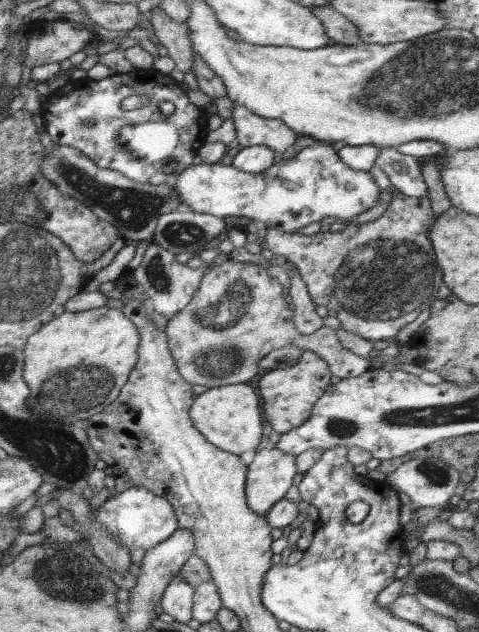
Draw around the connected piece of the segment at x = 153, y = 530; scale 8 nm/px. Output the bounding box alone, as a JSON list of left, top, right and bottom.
[91,486,179,551]

